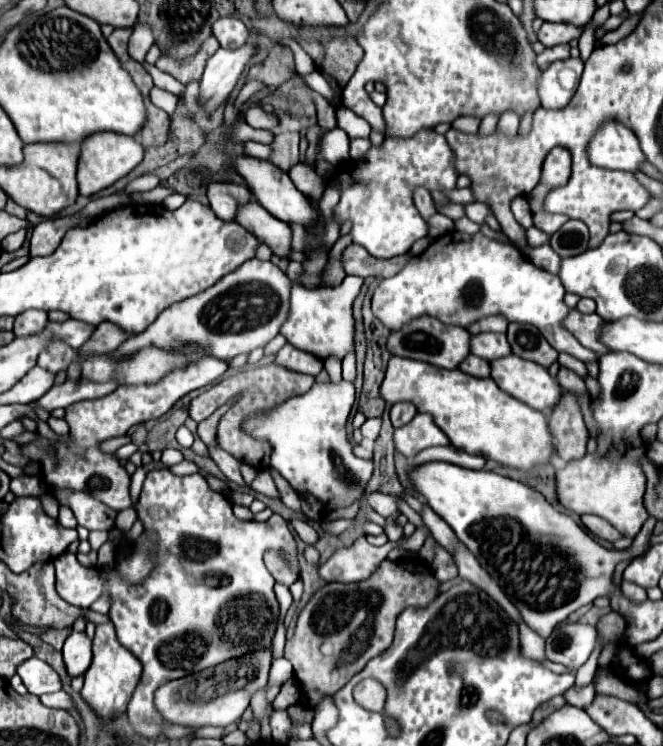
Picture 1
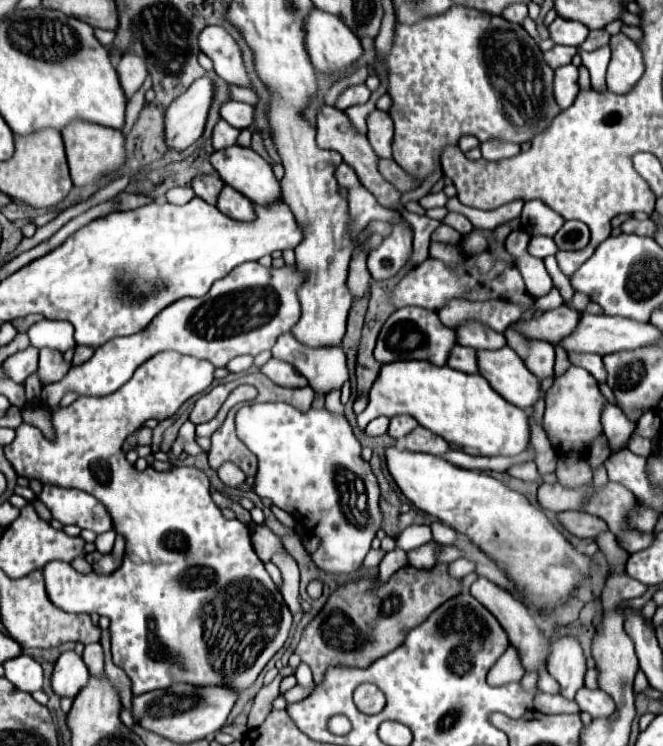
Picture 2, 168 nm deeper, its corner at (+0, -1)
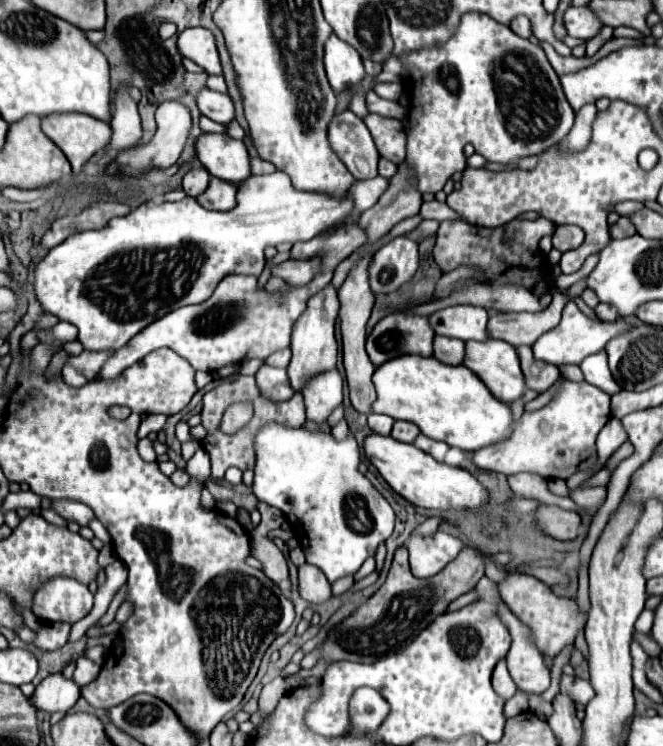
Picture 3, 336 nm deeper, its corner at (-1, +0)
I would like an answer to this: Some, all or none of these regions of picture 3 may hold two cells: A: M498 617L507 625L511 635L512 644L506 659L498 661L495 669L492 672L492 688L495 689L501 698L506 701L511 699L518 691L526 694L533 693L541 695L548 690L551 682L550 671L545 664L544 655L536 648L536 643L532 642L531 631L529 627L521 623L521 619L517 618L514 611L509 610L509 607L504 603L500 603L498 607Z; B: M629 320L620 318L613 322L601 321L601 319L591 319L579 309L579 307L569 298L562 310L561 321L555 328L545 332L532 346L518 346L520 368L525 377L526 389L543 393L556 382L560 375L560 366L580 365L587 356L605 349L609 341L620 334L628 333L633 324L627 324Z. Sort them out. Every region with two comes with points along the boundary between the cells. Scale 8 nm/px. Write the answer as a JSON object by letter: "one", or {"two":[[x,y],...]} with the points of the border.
{"A":{"two":[[506,659],[506,670],[518,690]]},"B":{"two":[[530,347],[532,354],[537,359],[559,367]]}}

